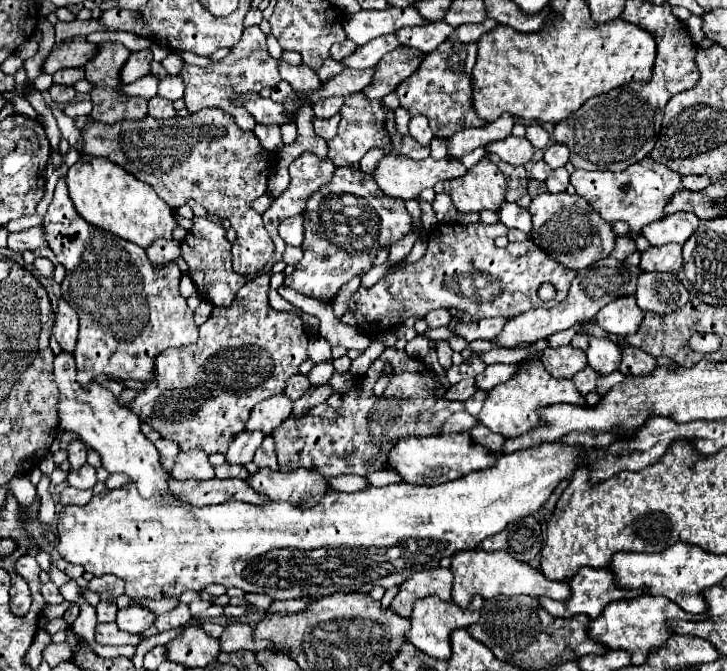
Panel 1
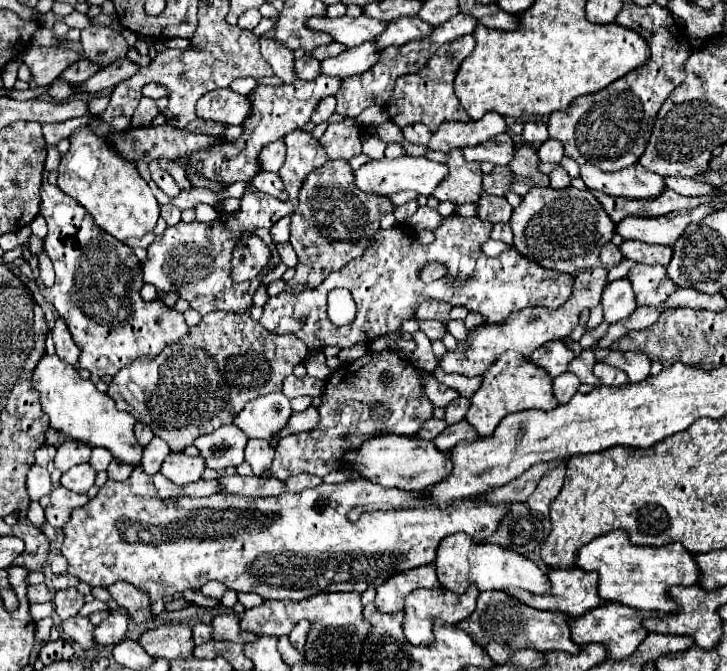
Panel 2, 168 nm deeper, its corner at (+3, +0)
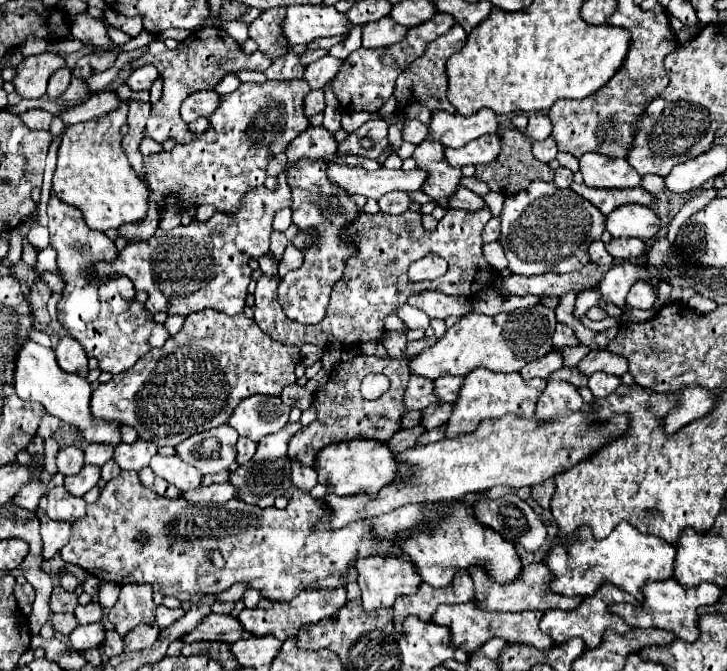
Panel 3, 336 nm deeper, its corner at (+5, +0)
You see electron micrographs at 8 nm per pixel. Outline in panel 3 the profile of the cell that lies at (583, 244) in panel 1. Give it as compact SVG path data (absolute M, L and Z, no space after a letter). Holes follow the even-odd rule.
M532 181L526 189L520 193L508 195L504 199L504 207L500 211L500 239L510 273L516 275L544 275L544 273L570 273L576 269L582 269L588 263L588 245L604 233L604 221L606 217L590 203L584 201L580 195L572 193L570 189L560 189L554 183L544 181Z

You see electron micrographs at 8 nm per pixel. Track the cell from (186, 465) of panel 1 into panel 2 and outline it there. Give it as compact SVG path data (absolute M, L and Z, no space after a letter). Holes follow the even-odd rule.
M170 453L166 457L166 461L162 463L162 469L160 473L170 479L172 483L178 483L178 485L184 485L184 483L192 483L192 481L198 481L202 477L202 471L204 471L206 463L202 461L202 457L188 457L184 453Z

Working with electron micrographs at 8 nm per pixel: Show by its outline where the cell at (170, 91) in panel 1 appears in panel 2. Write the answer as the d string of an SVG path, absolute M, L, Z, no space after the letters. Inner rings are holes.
M148 83L148 85L144 85L144 89L142 89L142 95L146 95L146 97L152 97L152 99L160 99L160 97L168 97L168 95L170 95L170 91L168 91L166 87L162 87L162 85Z

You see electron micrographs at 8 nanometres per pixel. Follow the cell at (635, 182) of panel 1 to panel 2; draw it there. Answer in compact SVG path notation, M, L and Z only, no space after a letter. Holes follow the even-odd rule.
M640 163L620 169L618 173L602 173L592 165L582 165L580 179L590 191L624 199L656 199L666 191L664 177L644 169Z

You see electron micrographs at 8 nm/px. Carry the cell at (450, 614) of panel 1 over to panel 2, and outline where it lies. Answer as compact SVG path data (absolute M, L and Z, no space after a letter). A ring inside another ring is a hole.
M470 585L470 589L466 589L464 595L456 595L450 593L448 589L418 589L414 593L410 593L406 597L406 607L404 607L404 635L412 645L432 645L434 643L434 635L432 635L432 627L434 627L434 619L444 619L446 623L460 623L464 619L468 619L476 607L476 599L478 599L478 589L474 589L474 585Z

